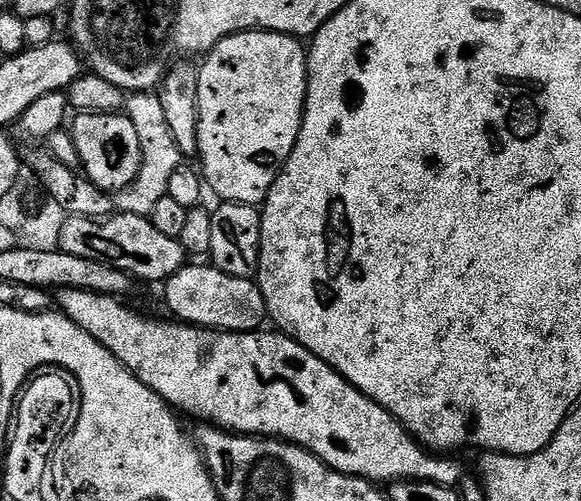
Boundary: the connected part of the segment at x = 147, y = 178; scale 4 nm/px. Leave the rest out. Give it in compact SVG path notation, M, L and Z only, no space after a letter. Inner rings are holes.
M133 92L125 100L125 114L134 121L138 129L140 144L142 145L143 163L140 166L139 177L130 188L125 188L115 194L117 210L121 214L142 216L147 218L153 211L155 203L168 194L171 174L183 164L184 156L171 136L170 127L163 114L162 103L157 94L151 92Z

